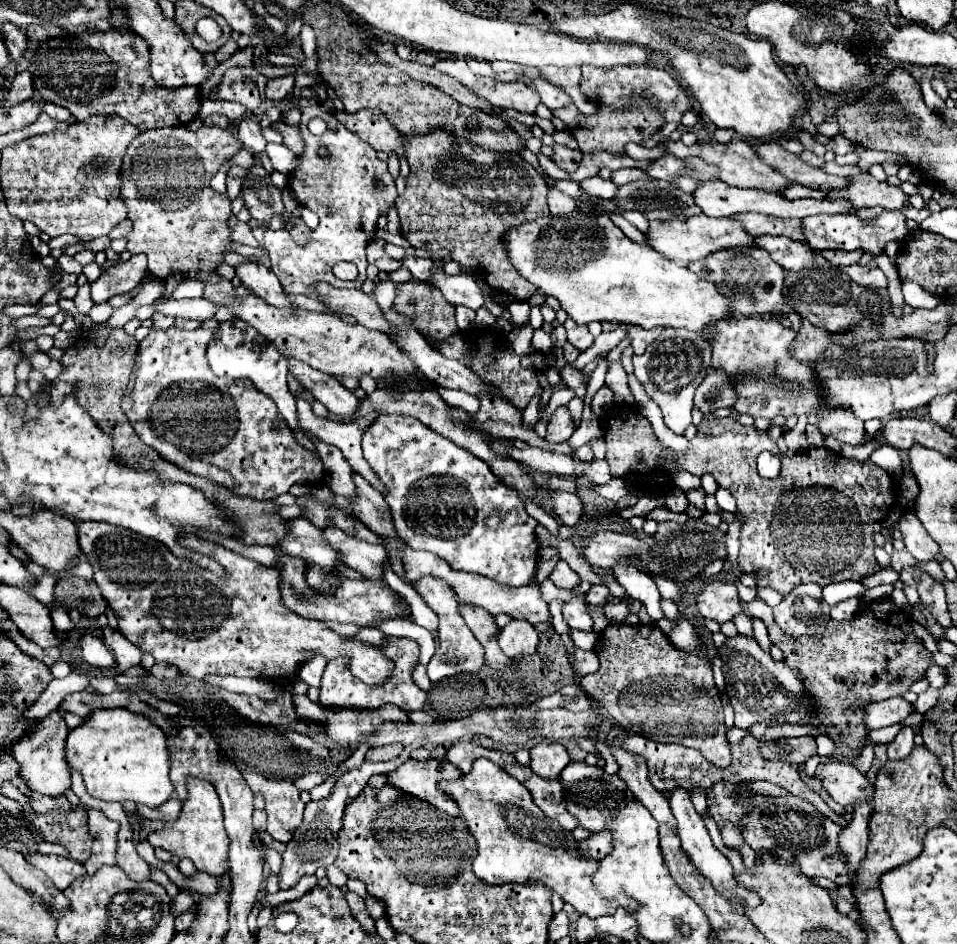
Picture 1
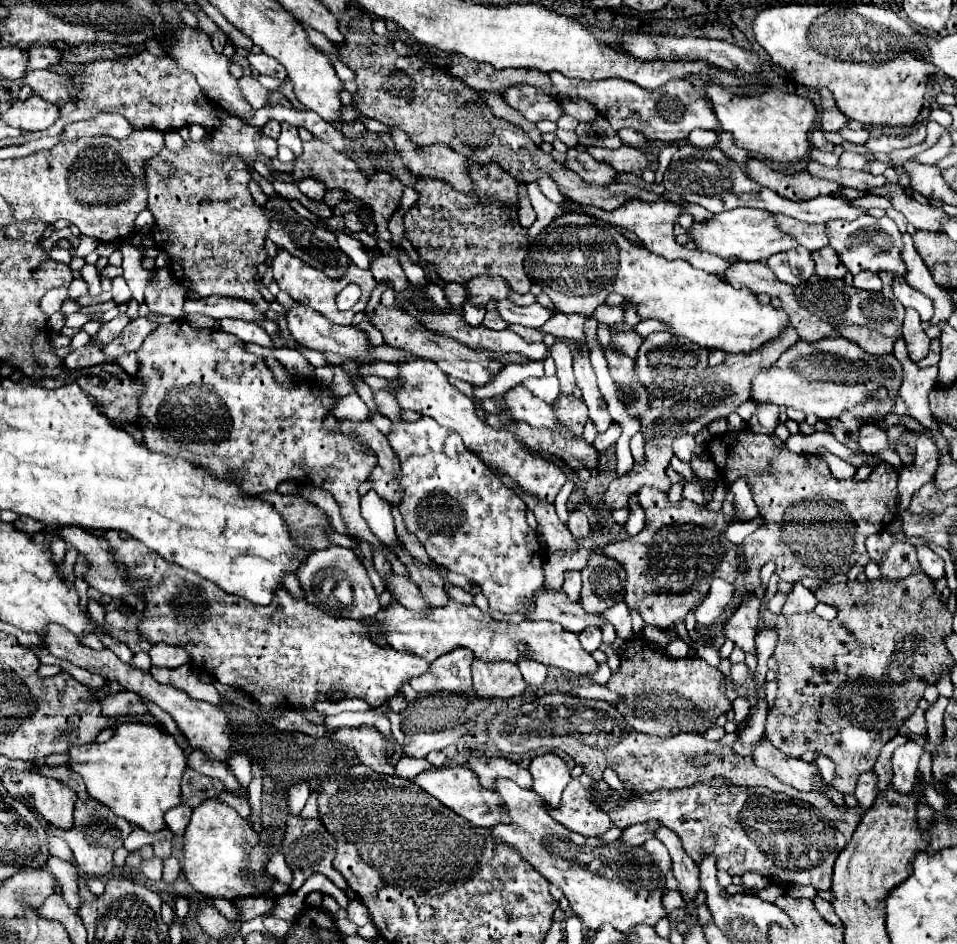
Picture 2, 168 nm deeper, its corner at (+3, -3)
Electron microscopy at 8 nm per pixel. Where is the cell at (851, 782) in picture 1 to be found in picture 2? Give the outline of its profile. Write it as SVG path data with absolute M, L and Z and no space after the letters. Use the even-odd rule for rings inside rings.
M769 740L757 744L751 752L751 758L759 768L769 770L781 784L801 792L813 790L813 784L809 784L809 776L813 776L813 764L783 754Z

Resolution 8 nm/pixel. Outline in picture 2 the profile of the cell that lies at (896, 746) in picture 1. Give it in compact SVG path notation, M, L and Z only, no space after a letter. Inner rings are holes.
M907 742L893 752L893 788L901 794L915 792L919 784L919 758L923 746L917 742Z

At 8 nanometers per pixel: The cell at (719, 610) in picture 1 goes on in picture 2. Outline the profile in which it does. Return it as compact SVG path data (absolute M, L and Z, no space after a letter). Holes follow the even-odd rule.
M763 588L757 596L743 598L741 606L725 624L725 636L733 640L743 652L757 654L755 650L755 636L759 632L759 608L761 608Z

